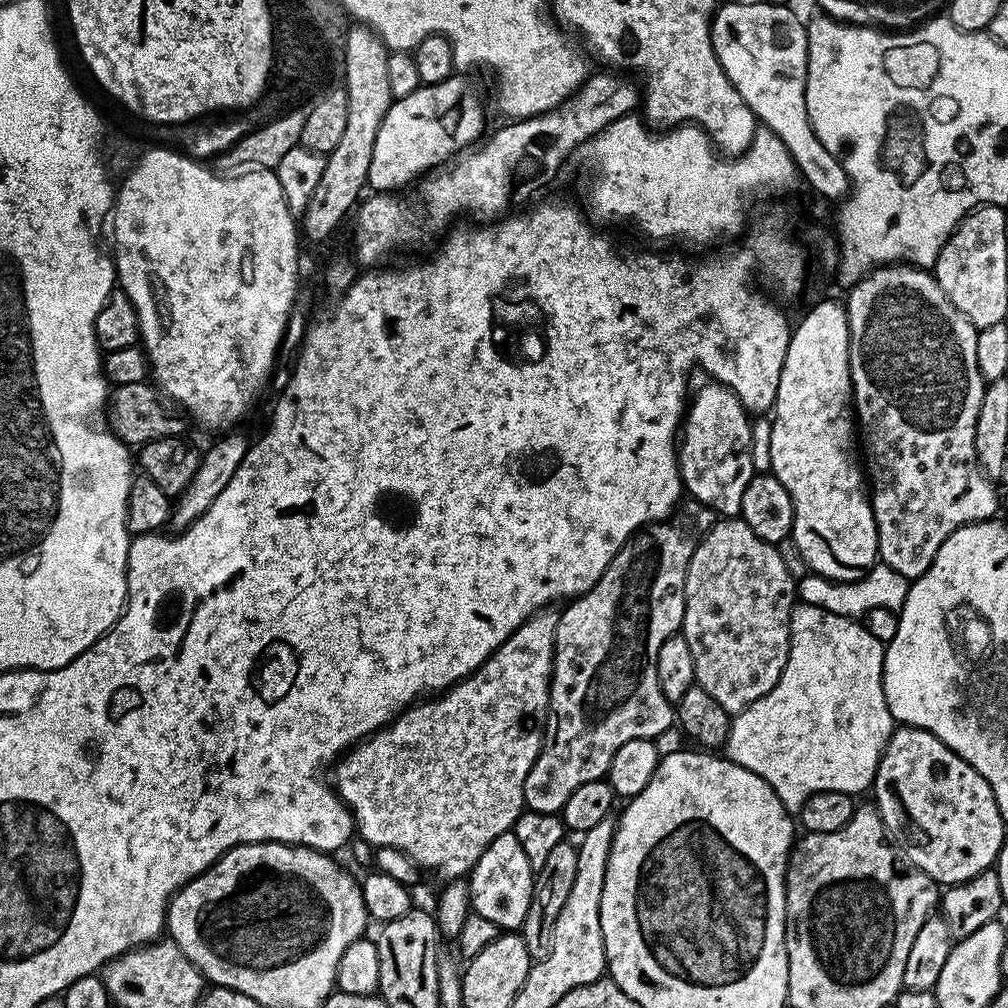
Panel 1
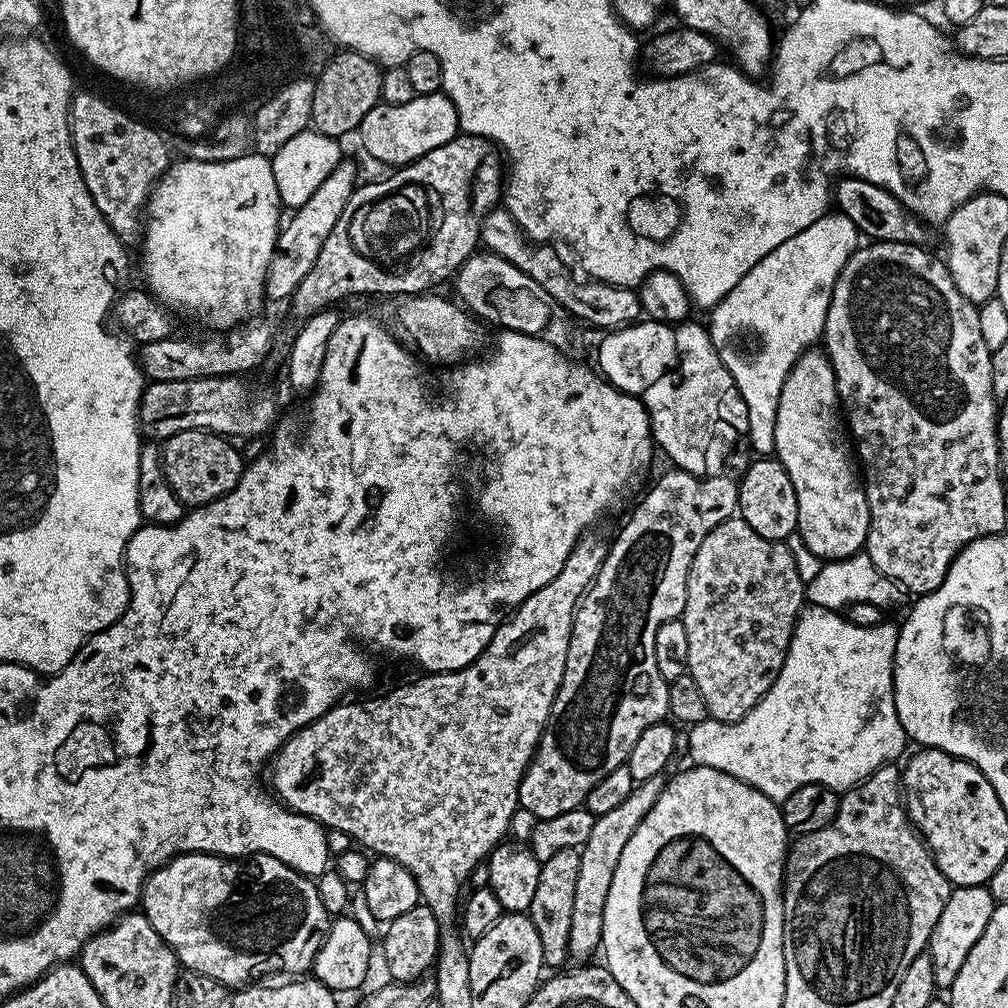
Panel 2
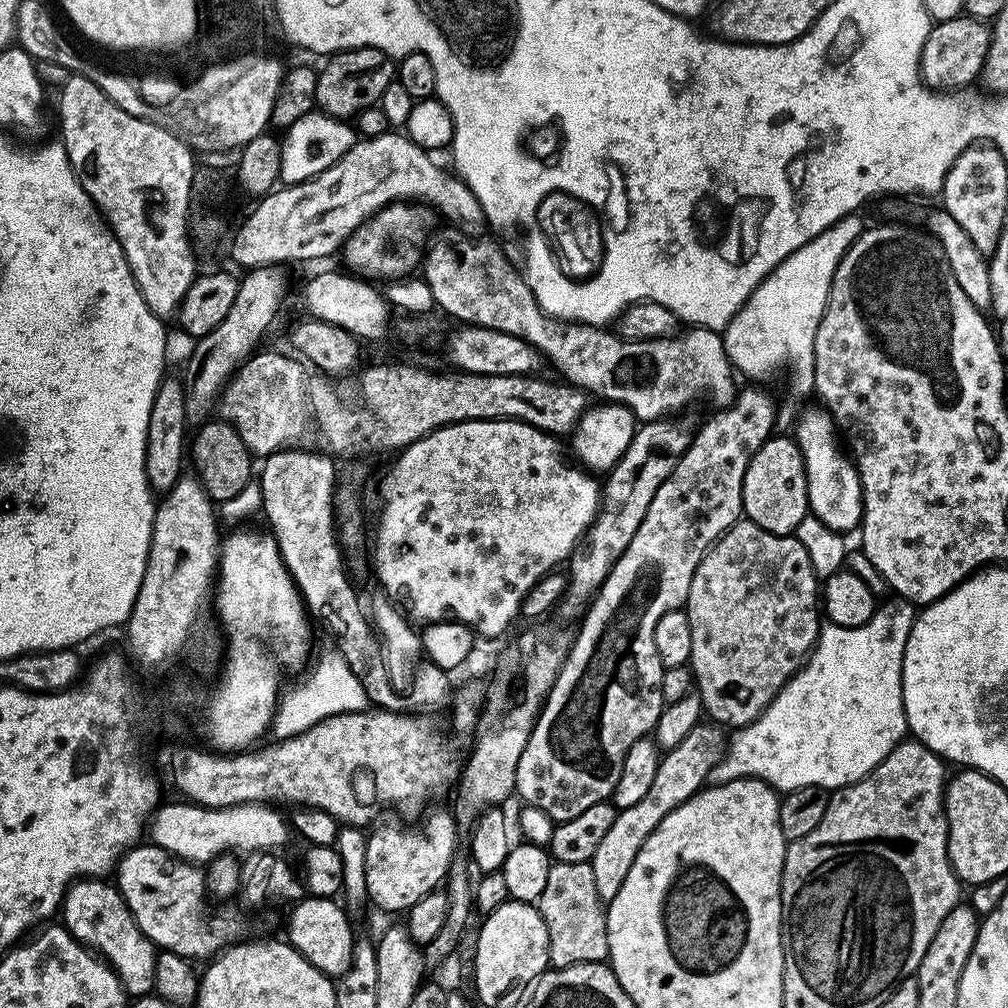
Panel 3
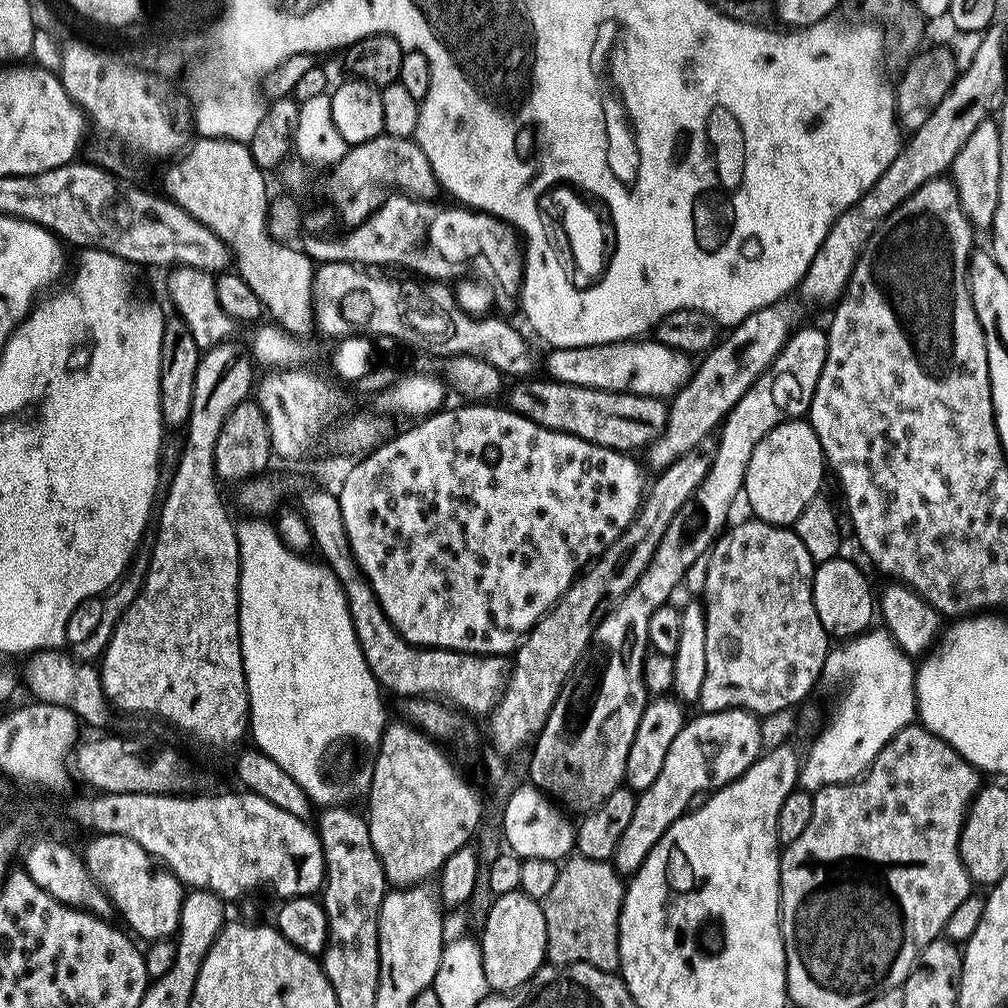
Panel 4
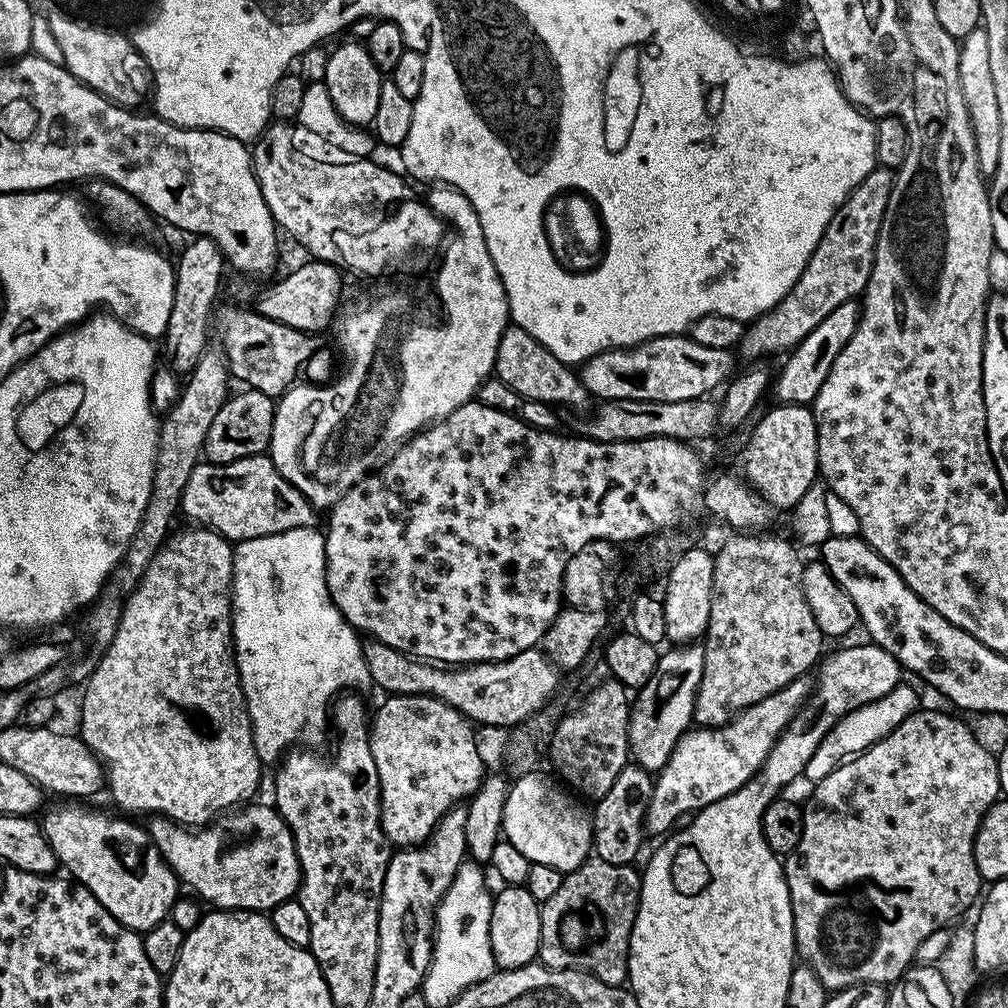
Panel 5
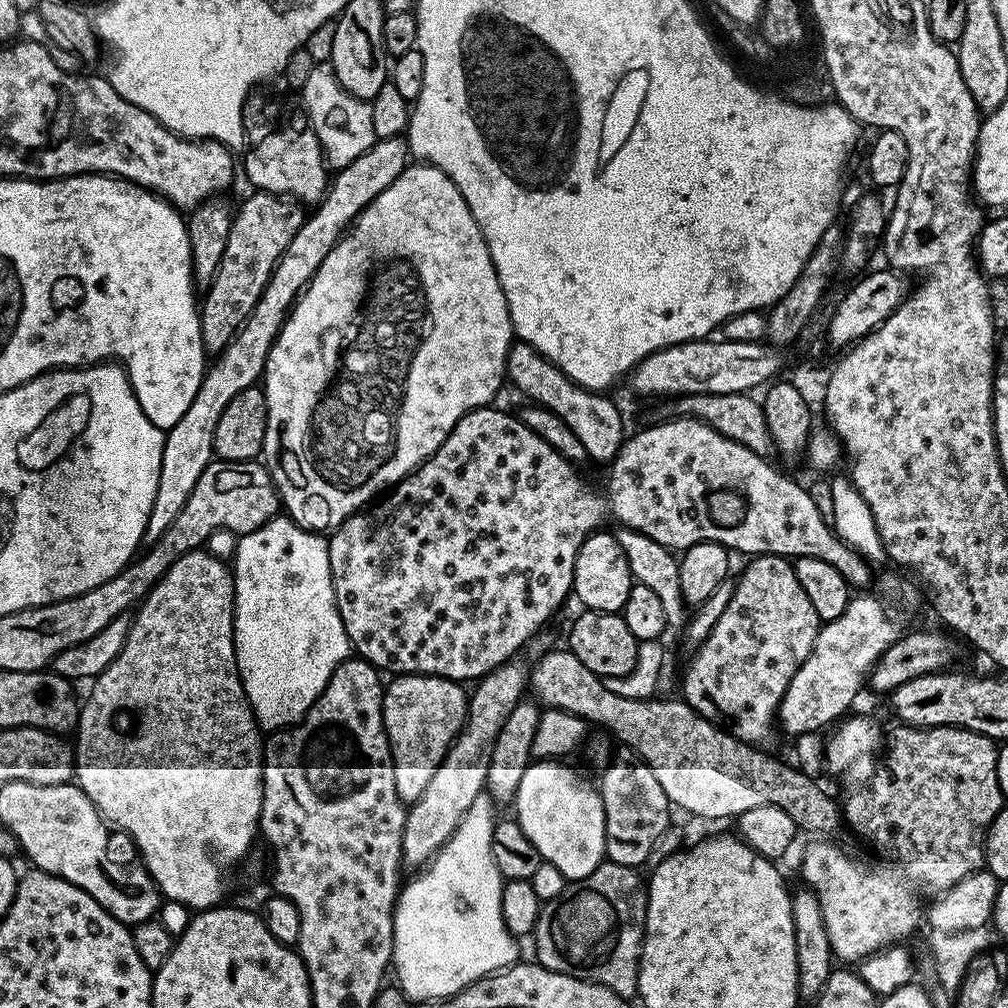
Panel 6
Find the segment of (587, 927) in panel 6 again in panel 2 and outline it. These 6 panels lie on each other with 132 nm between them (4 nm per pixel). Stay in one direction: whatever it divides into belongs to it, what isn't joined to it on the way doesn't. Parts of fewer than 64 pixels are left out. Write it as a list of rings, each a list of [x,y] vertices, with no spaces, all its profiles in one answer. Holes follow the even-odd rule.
[[[575,848],[562,850],[540,865],[538,886],[534,890],[534,902],[530,902],[527,915],[534,922],[534,930],[538,930],[538,938],[542,941],[542,958],[545,965],[552,970],[565,967],[564,960],[569,959],[568,943],[570,942],[570,914],[574,911],[574,889],[578,882],[579,851]]]

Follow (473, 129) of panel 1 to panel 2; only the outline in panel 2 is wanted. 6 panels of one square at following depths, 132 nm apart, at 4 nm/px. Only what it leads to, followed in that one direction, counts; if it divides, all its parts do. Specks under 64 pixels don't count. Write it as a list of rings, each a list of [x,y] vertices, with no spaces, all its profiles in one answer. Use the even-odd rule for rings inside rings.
[[[443,91],[425,96],[416,95],[413,100],[402,106],[375,104],[362,118],[358,129],[360,144],[380,164],[403,166],[422,158],[430,150],[450,142],[458,135],[460,119],[452,99],[444,95]]]

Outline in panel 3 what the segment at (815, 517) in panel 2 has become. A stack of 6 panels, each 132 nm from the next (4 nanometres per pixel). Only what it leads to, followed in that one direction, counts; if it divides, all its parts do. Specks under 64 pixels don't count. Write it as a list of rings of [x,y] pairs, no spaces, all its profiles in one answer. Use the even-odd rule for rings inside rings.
[[[823,406],[815,407],[806,409],[804,413],[801,411],[794,424],[794,439],[806,466],[808,506],[811,515],[817,516],[830,530],[848,534],[851,528],[853,531],[859,525],[860,517],[864,514],[860,476],[856,473],[855,463],[842,447],[831,414]]]

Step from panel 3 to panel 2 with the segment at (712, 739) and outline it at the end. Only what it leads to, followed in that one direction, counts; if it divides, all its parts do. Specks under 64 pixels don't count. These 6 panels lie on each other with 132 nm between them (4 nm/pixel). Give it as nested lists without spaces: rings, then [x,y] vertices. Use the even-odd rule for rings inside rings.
[[[663,775],[649,780],[641,780],[626,794],[626,802],[621,802],[614,810],[597,816],[594,830],[590,830],[590,838],[586,838],[584,847],[579,849],[578,882],[574,889],[574,911],[570,914],[570,942],[568,955],[576,962],[588,962],[592,955],[597,955],[601,947],[603,911],[610,882],[613,881],[614,870],[617,869],[618,858],[622,858],[622,849],[630,842],[630,834],[650,814],[650,806],[658,802],[658,794],[662,794],[666,780]]]

